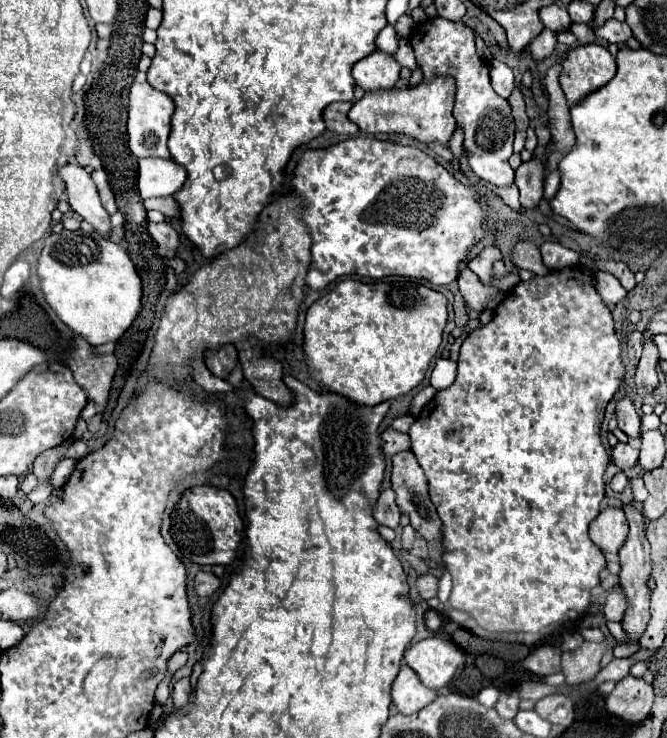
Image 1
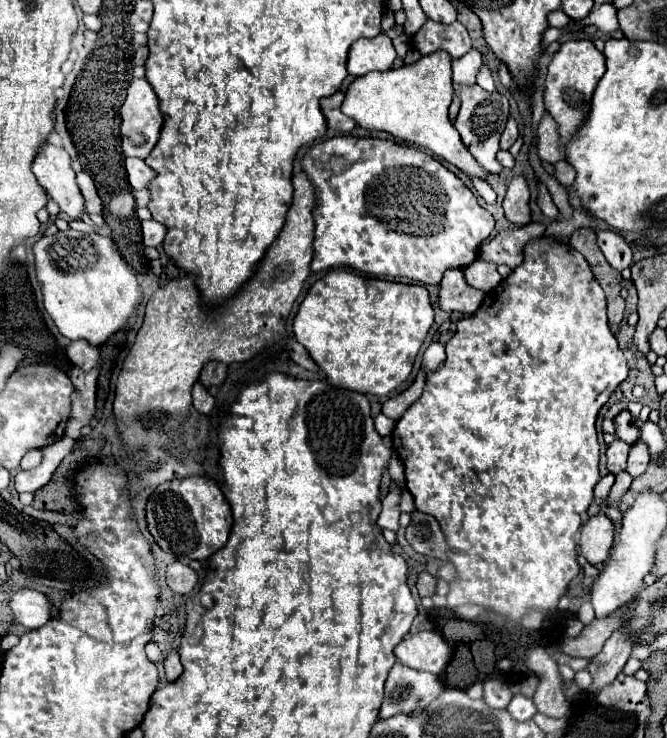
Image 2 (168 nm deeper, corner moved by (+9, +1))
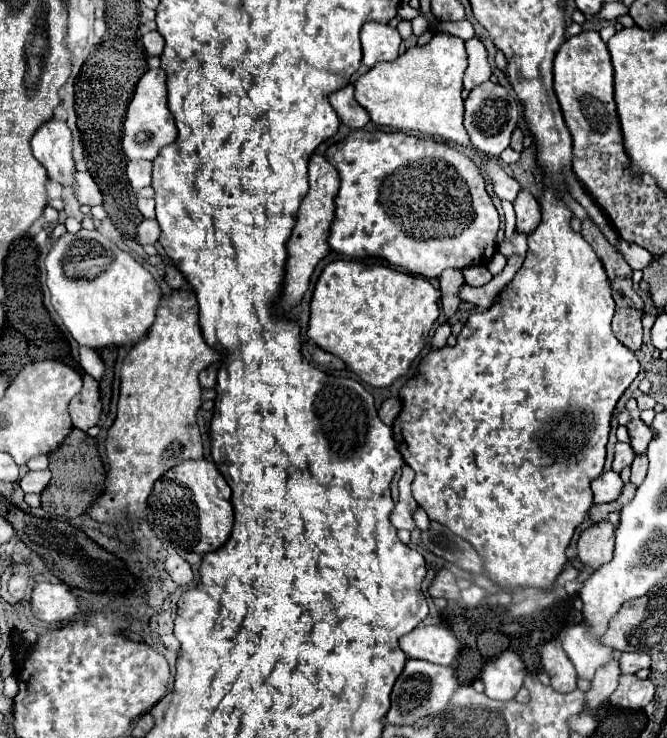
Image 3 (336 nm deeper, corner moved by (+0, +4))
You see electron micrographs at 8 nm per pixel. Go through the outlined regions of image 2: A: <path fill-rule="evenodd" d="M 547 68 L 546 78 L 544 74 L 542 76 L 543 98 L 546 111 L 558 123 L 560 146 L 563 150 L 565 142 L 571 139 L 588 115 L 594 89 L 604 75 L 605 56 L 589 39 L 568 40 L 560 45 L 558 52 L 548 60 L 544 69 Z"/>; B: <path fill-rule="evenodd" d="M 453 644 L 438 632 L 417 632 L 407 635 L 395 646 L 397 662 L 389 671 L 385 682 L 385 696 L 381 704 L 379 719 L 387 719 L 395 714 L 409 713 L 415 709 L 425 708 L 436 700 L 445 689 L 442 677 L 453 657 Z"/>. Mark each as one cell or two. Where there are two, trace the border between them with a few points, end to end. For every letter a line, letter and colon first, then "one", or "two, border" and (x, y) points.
A: one
B: two, border (397, 662), (413, 669), (433, 673), (439, 677)

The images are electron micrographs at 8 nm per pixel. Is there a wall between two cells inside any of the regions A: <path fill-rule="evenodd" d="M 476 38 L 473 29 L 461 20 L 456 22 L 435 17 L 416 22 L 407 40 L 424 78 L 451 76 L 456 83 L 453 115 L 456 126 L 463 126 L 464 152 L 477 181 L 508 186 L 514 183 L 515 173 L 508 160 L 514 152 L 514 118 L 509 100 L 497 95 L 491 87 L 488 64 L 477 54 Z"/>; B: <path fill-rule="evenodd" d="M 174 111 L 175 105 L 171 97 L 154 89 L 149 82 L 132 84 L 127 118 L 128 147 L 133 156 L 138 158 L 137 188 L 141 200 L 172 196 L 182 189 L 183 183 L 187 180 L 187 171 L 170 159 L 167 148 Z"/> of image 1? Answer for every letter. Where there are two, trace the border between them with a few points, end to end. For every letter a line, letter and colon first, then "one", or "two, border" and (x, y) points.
A: one
B: two, border (138, 158), (146, 156), (169, 158)

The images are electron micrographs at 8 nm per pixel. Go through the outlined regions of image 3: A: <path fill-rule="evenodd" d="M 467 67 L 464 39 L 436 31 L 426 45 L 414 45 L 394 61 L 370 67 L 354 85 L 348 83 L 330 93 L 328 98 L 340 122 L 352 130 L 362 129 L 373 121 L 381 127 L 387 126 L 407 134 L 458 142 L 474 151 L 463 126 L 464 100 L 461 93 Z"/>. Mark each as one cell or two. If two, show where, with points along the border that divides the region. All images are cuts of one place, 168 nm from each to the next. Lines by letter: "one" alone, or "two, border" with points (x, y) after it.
A: two, border (354, 85), (354, 99), (367, 113), (370, 120)

